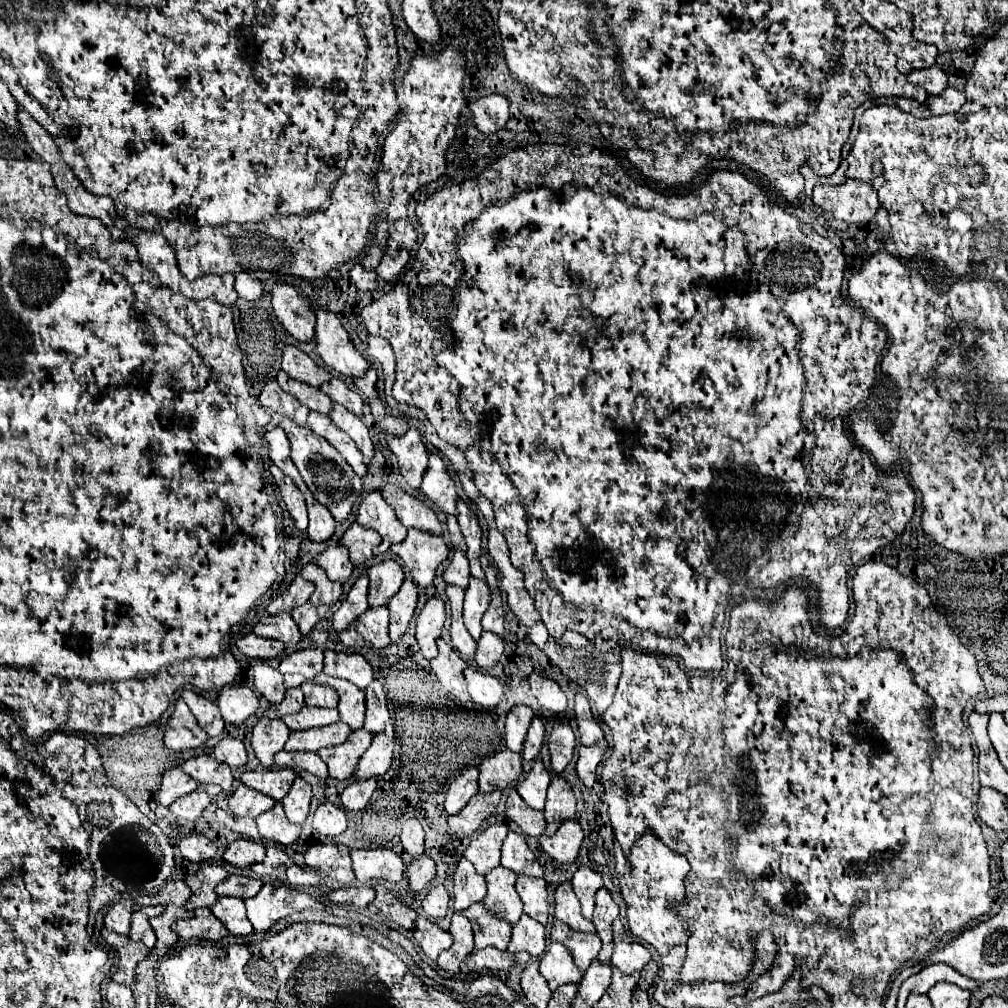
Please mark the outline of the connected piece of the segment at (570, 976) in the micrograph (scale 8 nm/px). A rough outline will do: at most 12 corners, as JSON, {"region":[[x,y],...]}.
{"region":[[553,941],[539,973],[551,991],[579,983],[585,971],[573,963],[567,947]]}

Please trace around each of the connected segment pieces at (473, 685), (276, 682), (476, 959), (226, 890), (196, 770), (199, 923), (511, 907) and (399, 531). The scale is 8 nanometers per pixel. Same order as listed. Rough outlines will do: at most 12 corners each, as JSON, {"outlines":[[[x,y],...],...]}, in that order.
{"outlines":[[[477,667],[463,671],[471,699],[495,707],[503,697],[497,677]],[[267,663],[253,667],[255,687],[269,701],[285,697],[283,675]],[[493,947],[467,955],[467,971],[505,971],[531,959]],[[229,875],[219,887],[219,897],[255,897],[261,879]],[[211,755],[191,757],[183,771],[231,791],[233,773]],[[195,909],[191,919],[173,929],[181,939],[217,941],[229,931],[209,909]],[[499,865],[485,875],[483,905],[511,925],[523,915],[517,875]],[[379,491],[363,497],[357,521],[375,529],[387,545],[399,543],[407,527]]]}

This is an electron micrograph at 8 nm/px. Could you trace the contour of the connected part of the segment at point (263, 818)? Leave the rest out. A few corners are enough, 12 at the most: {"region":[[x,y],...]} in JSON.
{"region":[[281,803],[259,815],[261,837],[291,845],[301,825],[287,821]]}

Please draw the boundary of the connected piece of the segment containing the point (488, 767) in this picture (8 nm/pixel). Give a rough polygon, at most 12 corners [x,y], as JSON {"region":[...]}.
{"region":[[509,749],[483,759],[479,789],[497,791],[521,777],[521,755]]}

